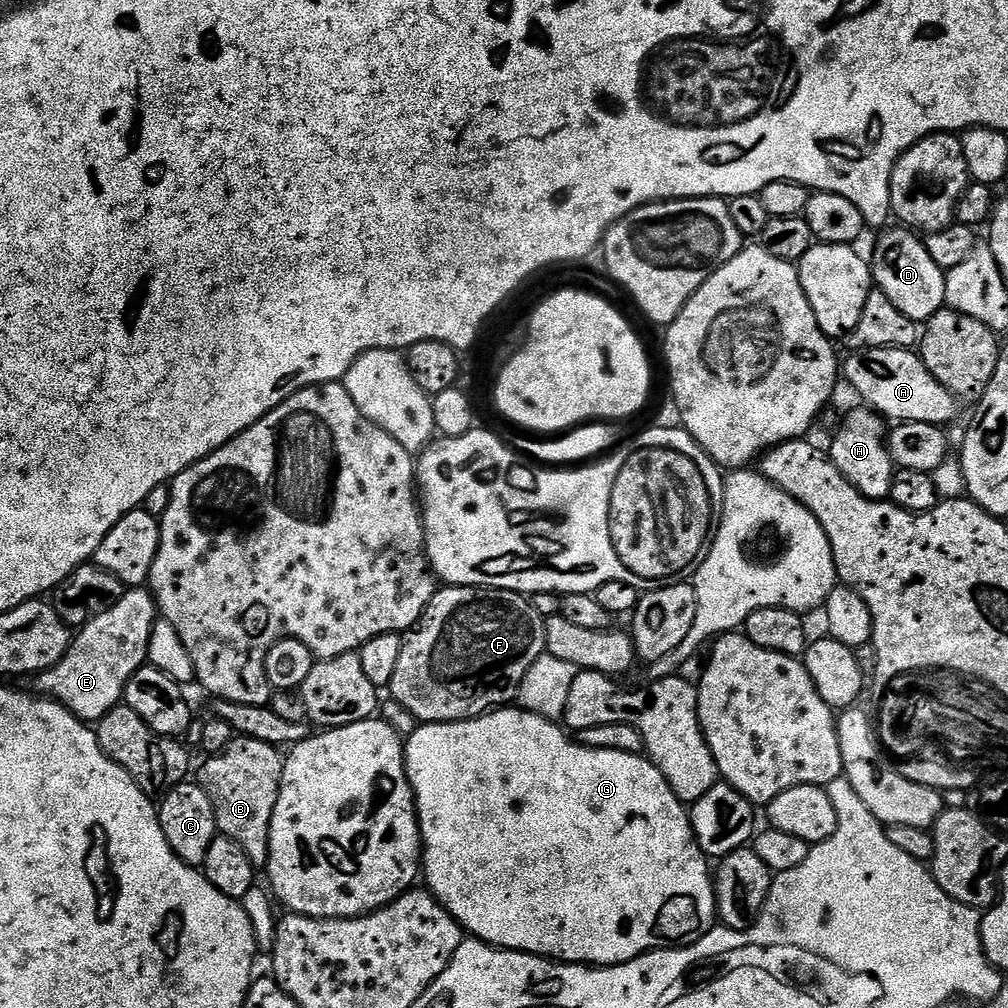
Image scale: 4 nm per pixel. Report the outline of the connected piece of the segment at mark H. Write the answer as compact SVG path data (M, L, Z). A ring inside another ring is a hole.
M859 406L844 420L840 433L832 440L830 458L840 473L868 500L888 500L894 465L888 450L885 421L879 412L867 406ZM884 423L884 424L883 424Z

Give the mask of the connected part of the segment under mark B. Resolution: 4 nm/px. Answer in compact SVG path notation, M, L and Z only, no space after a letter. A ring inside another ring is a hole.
M233 735L232 741L223 752L218 752L207 757L208 761L200 768L198 783L203 788L204 793L210 798L214 806L214 818L219 835L230 838L246 850L246 858L257 870L264 870L268 867L268 855L270 854L270 826L272 825L272 815L274 806L278 806L278 794L280 793L280 783L284 773L285 757L280 756L281 749L275 744L258 742L258 738L249 736Z

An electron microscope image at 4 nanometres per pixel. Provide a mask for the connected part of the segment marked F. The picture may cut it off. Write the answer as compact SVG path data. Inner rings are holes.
M441 587L422 618L403 633L402 654L387 691L417 722L426 724L472 720L511 705L526 672L546 652L544 622L531 599L519 592Z

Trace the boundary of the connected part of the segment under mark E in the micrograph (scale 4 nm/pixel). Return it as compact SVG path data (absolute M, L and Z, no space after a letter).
M144 586L128 588L122 599L114 602L114 606L96 613L83 628L73 635L66 654L55 668L48 668L35 677L35 691L41 696L47 696L49 700L56 700L62 706L66 706L80 720L99 722L111 708L117 707L123 701L128 679L139 668L148 664L150 630L156 619L158 619L158 609L156 599L152 597L151 591Z

